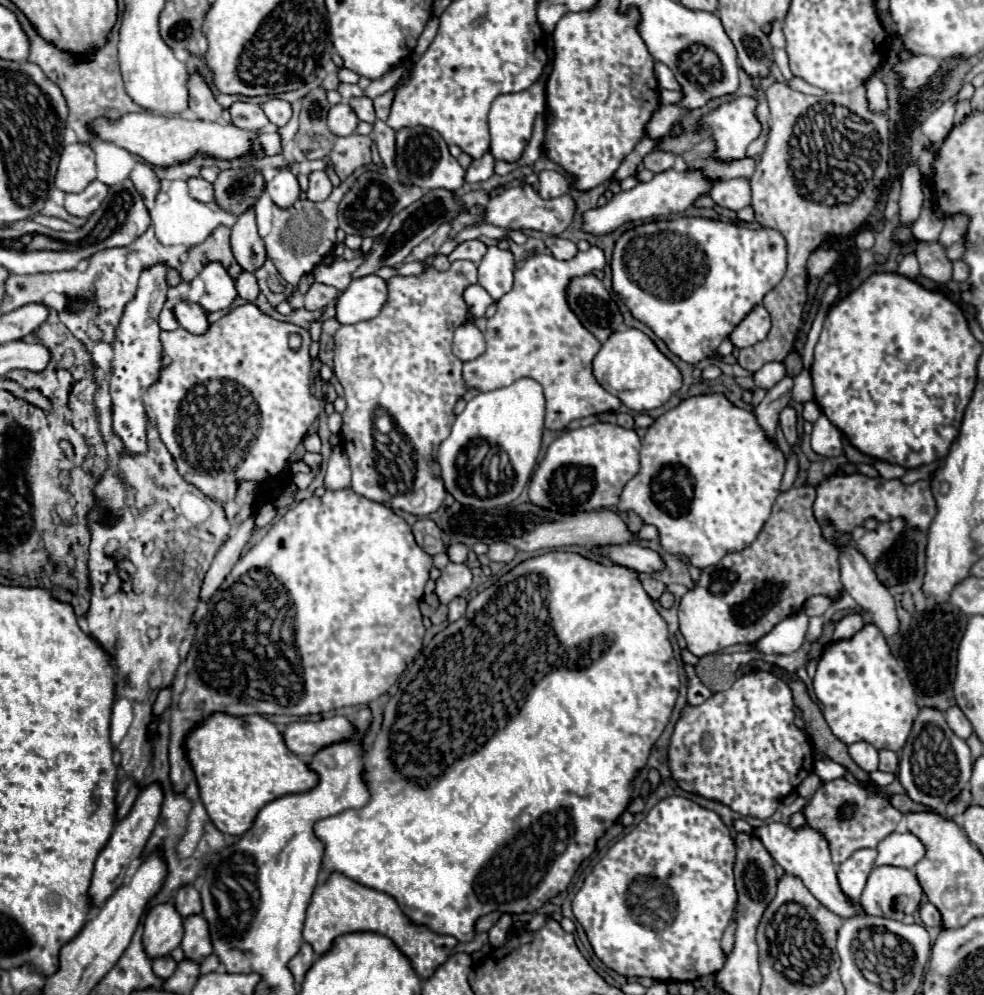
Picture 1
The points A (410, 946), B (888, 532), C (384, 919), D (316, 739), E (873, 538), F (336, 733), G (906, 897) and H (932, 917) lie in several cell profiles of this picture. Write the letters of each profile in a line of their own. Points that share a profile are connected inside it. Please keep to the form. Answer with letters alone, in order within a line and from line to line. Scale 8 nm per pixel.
A C
B E
D F
G
H

